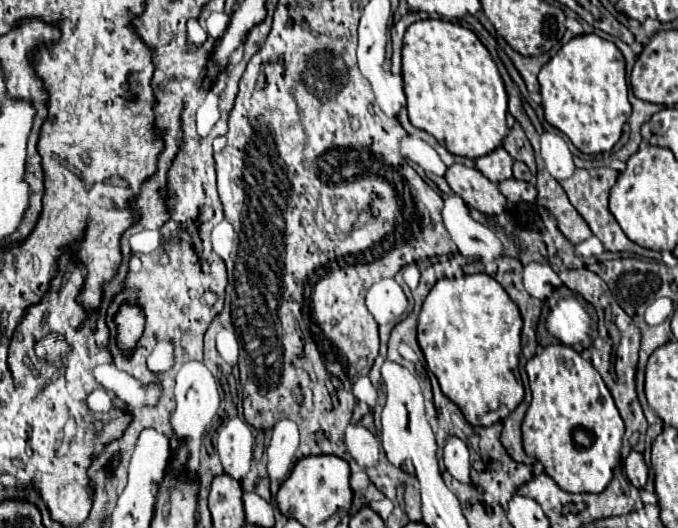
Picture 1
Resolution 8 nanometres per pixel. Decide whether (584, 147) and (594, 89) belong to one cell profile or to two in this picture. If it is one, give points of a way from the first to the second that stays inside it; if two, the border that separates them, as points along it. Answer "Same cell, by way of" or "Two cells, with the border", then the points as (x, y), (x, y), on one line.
Same cell, by way of (587, 150), (601, 128)

